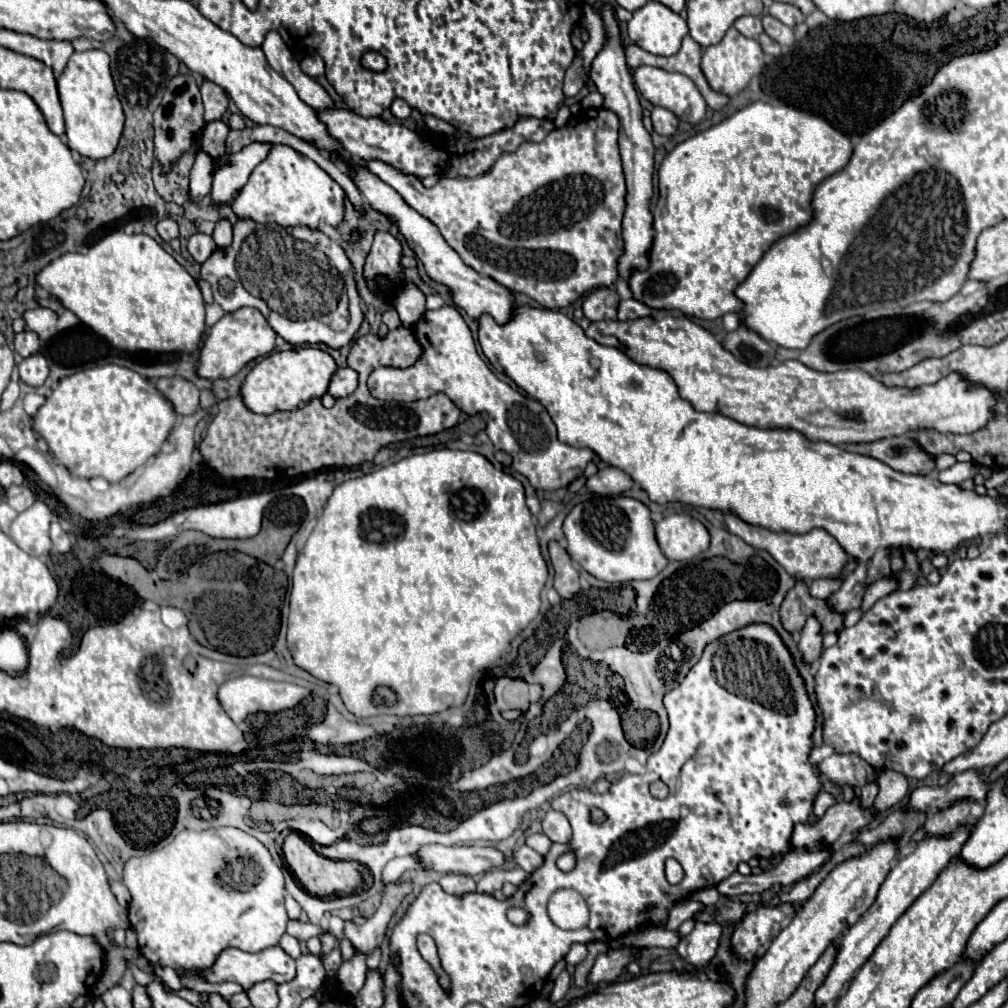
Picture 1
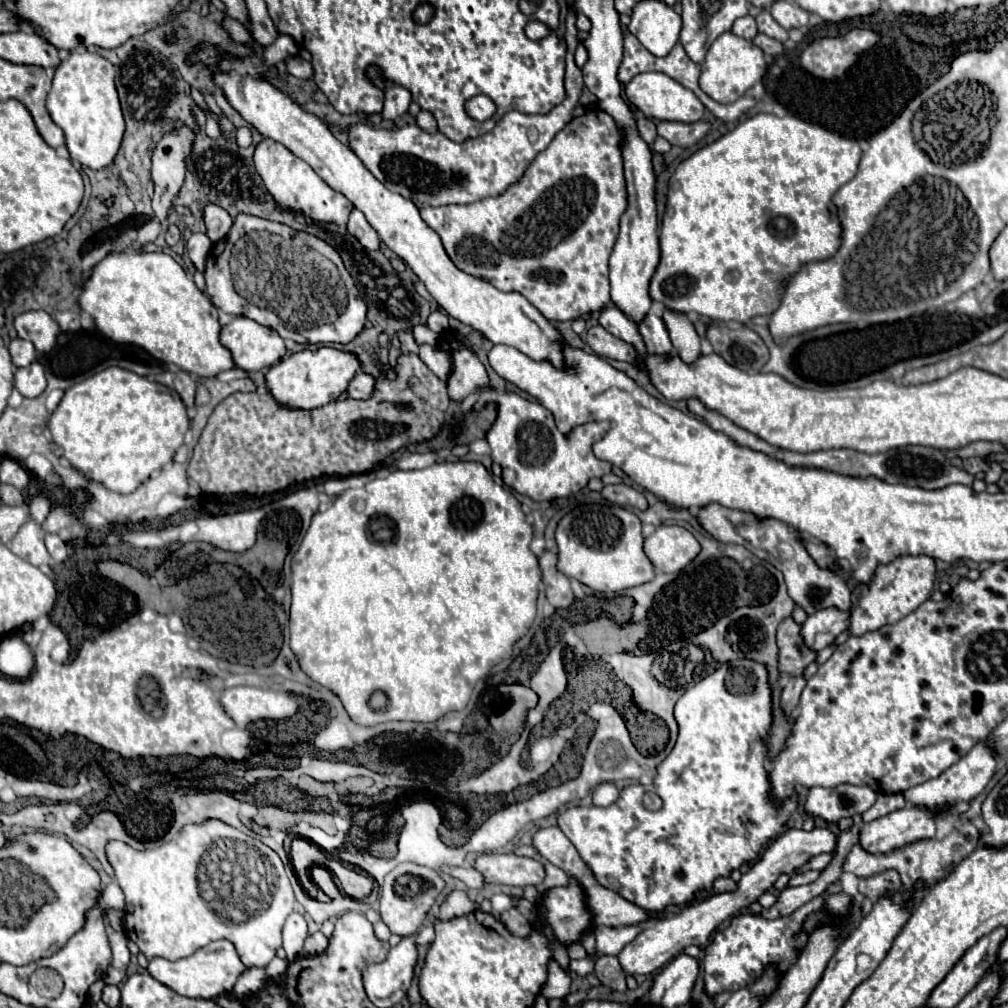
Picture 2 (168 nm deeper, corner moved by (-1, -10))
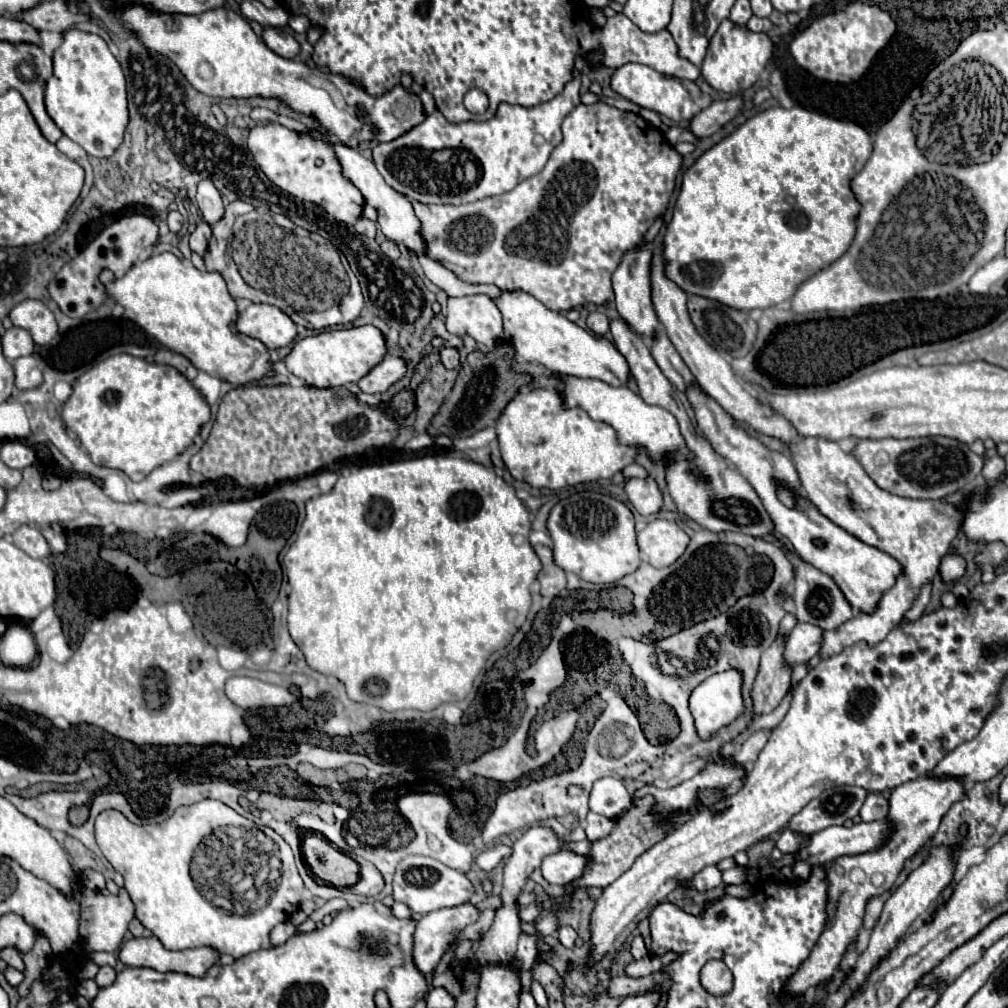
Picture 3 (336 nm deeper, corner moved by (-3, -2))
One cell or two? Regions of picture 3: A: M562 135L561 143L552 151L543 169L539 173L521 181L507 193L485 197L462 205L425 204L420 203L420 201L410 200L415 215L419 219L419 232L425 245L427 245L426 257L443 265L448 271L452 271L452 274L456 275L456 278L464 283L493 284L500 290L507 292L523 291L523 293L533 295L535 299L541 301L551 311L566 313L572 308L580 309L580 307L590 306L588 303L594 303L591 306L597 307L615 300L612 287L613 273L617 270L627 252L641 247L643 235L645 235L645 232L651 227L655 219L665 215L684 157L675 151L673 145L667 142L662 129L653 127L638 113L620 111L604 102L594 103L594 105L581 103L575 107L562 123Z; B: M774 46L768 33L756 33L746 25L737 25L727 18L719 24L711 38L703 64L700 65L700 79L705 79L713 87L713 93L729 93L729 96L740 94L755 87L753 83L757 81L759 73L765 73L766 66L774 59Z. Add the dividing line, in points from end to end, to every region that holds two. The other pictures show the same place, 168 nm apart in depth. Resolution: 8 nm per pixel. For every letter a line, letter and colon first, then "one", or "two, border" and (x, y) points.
A: one
B: one

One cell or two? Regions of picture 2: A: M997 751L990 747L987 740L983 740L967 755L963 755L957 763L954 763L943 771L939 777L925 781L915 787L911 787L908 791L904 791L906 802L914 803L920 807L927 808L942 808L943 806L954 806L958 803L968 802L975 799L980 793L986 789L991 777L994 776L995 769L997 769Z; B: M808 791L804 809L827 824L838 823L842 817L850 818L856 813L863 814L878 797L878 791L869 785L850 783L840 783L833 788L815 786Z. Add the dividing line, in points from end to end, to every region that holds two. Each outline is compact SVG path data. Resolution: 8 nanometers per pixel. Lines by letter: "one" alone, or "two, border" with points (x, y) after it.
A: one
B: one

